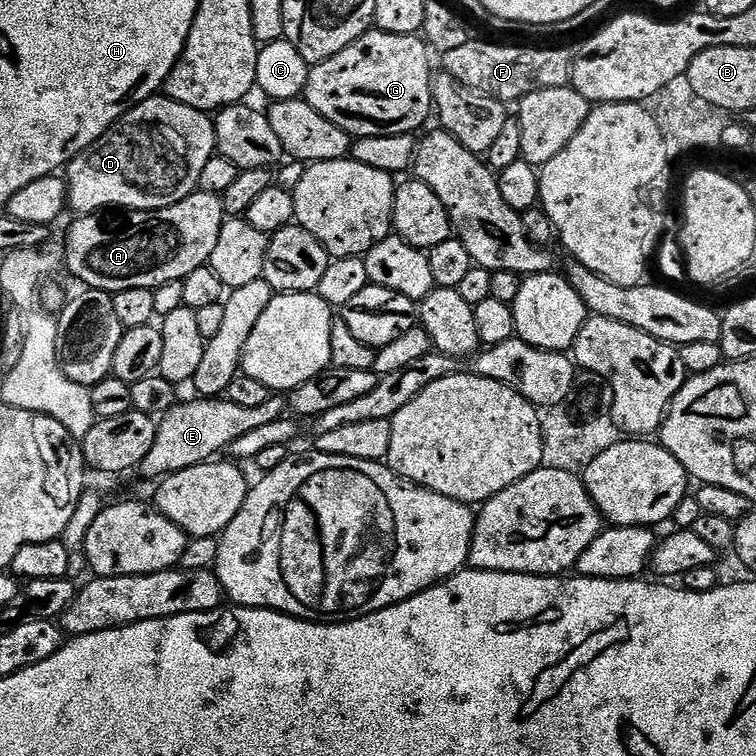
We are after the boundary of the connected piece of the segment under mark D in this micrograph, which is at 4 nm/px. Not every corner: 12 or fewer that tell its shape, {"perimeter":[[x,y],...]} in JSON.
{"perimeter":[[157,94],[68,161],[68,208],[156,212],[200,186],[216,126]]}

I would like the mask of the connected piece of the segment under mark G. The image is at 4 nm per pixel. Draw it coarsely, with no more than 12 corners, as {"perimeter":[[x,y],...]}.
{"perimeter":[[369,30],[309,71],[303,99],[349,136],[433,115],[430,48]]}

